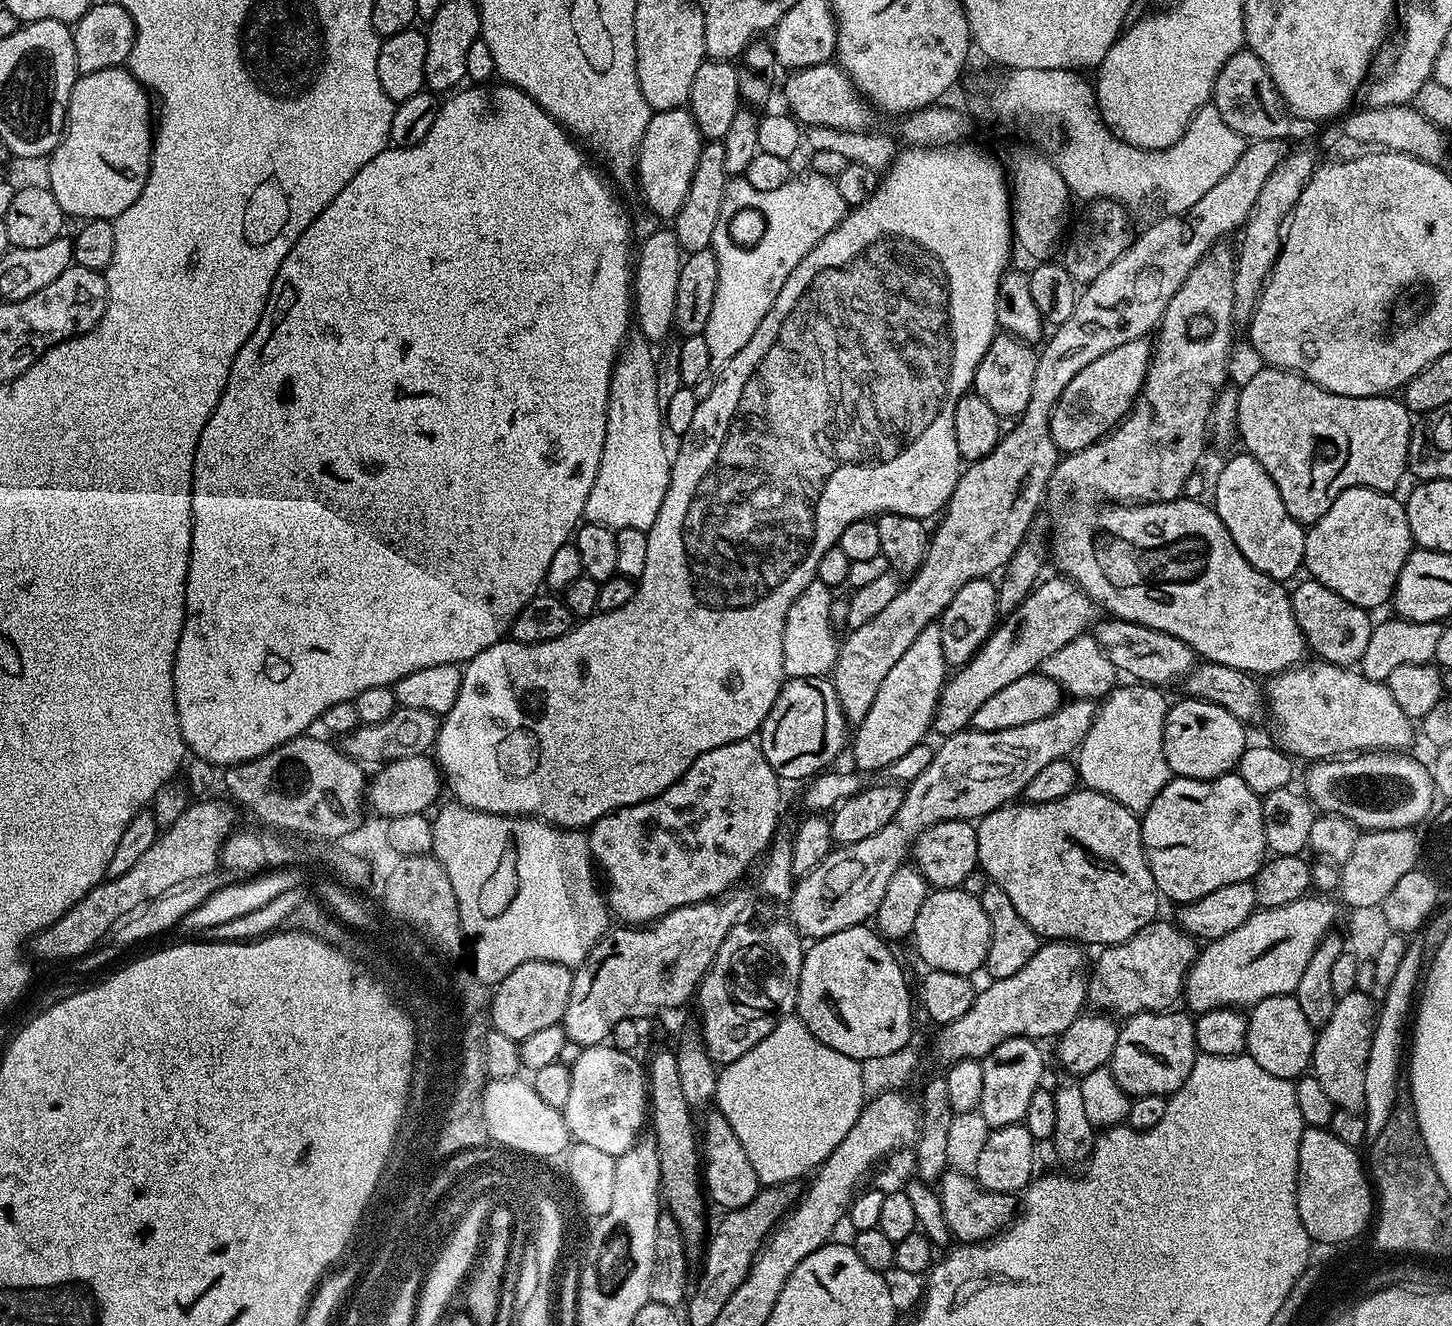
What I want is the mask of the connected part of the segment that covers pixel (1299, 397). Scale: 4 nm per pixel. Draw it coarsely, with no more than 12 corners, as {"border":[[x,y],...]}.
{"border":[[1264,366],[1239,385],[1243,451],[1290,518],[1408,467],[1403,399]]}

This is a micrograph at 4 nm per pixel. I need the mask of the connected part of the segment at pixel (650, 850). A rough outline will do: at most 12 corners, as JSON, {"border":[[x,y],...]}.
{"border":[[759,743],[598,818],[617,921],[723,897],[771,845]]}

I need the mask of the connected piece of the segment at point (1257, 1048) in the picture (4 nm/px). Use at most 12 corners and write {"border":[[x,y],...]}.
{"border":[[1295,995],[1247,1013],[1246,1055],[1295,1081],[1309,1071],[1317,1029]]}

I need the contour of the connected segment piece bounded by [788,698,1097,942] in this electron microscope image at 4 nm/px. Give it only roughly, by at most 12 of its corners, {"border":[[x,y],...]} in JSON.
{"border":[[1097,705],[933,751],[878,834],[833,847],[795,881],[815,942],[875,917],[912,845],[975,821],[1071,757]]}

